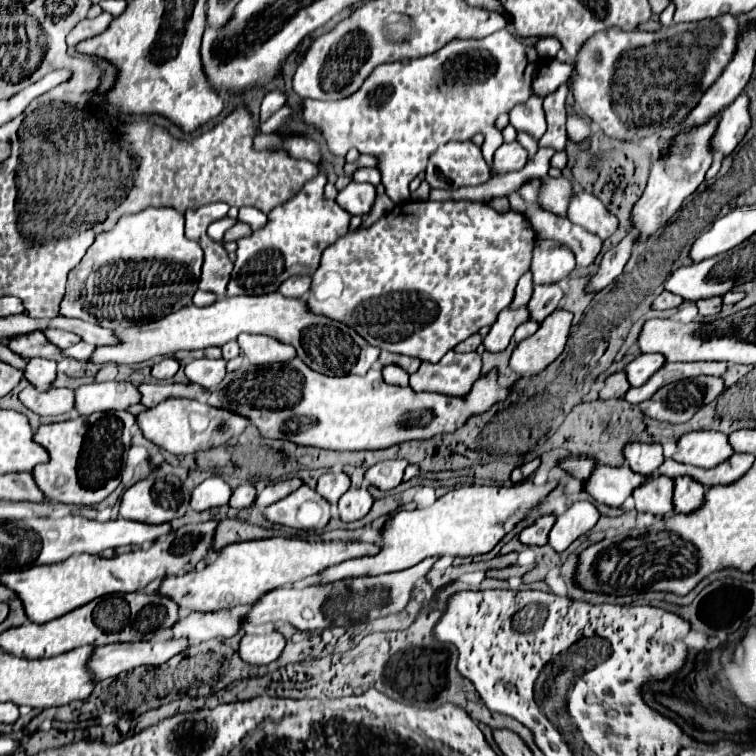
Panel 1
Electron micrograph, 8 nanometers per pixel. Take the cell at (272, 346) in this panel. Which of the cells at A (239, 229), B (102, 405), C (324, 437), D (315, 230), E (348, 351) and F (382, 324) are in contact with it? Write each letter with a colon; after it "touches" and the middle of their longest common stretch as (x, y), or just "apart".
A: apart
B: apart
C: touches (258, 364)
D: apart
E: touches (271, 337)
F: apart

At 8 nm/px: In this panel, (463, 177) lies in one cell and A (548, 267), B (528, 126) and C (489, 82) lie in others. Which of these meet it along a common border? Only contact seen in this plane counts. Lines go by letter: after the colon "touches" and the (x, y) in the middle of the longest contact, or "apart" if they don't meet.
A: apart
B: apart
C: touches (442, 145)

